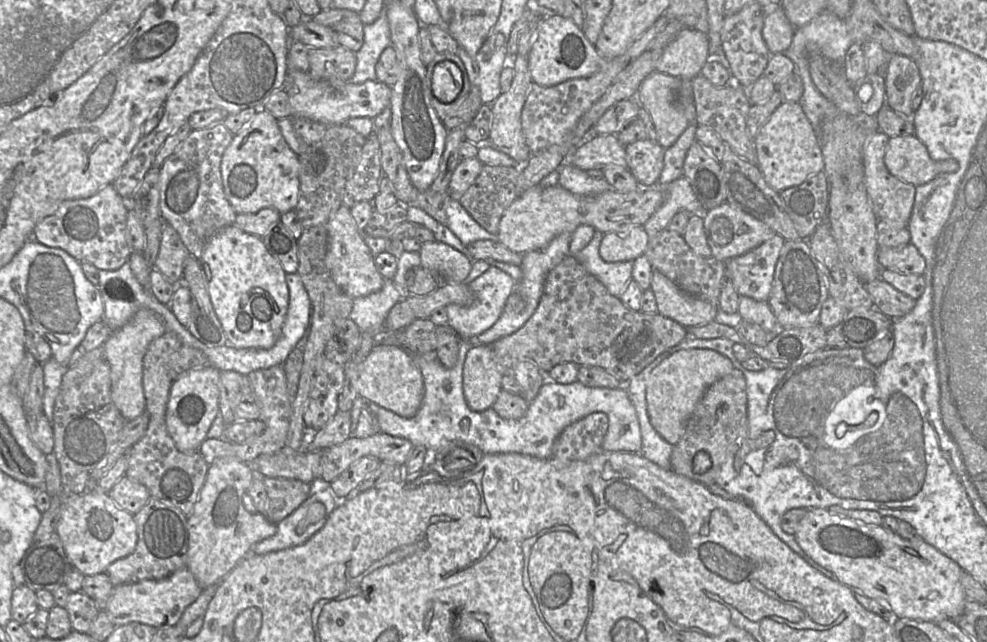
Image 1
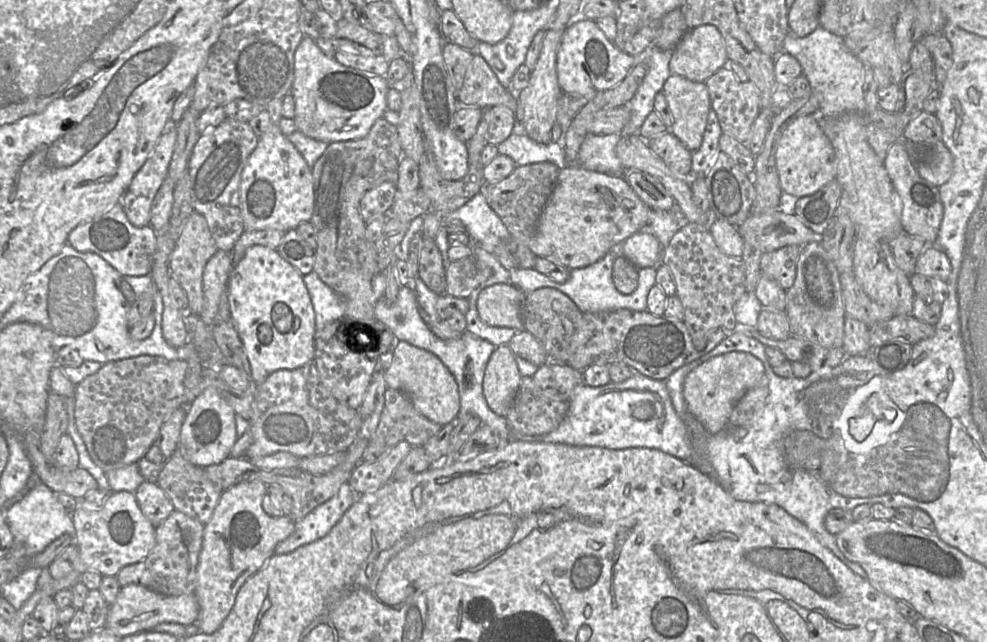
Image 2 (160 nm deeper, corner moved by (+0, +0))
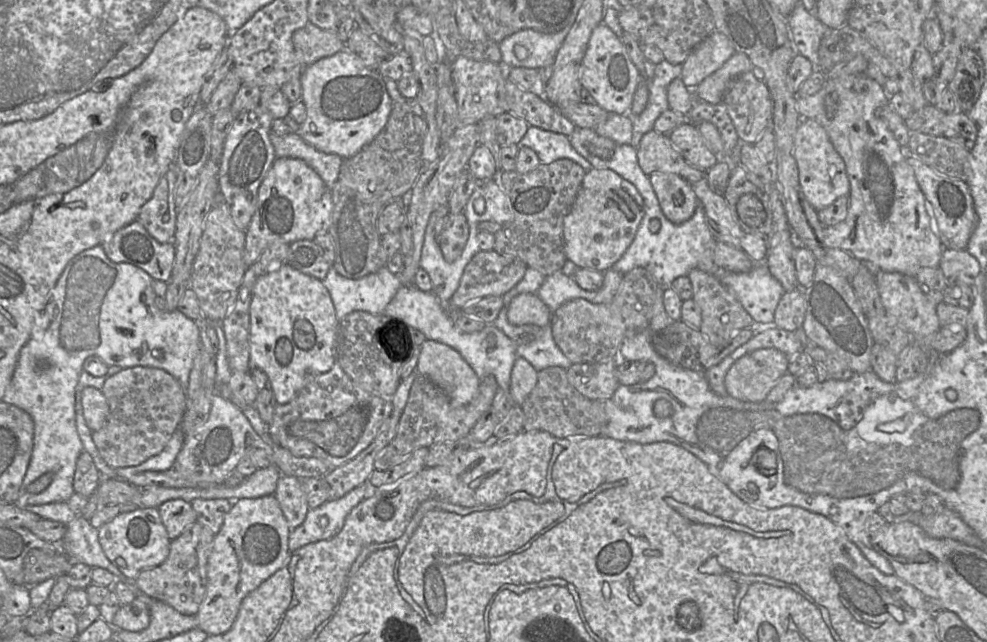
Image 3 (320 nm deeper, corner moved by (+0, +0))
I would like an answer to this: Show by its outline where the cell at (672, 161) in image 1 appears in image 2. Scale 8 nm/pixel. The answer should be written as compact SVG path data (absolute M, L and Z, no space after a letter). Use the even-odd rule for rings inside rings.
M710 108L701 146L696 151L691 151L692 177L703 177L715 165L720 155L719 139L722 134L717 114Z

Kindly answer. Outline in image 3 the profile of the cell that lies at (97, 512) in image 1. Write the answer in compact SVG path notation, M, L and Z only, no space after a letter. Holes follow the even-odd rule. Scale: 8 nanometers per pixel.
M157 508L123 512L98 528L98 540L106 557L129 579L162 564L168 557L171 539Z

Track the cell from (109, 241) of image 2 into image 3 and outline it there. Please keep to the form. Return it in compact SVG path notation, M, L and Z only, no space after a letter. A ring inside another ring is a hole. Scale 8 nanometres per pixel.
M139 221L117 230L100 245L111 261L132 264L153 279L170 281L175 261L173 243L157 241Z

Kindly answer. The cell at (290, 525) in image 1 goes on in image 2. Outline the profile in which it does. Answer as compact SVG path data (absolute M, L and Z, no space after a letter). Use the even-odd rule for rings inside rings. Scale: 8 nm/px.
M343 484L332 498L295 522L294 532L276 545L274 554L290 553L326 536L355 502L356 497L351 486Z

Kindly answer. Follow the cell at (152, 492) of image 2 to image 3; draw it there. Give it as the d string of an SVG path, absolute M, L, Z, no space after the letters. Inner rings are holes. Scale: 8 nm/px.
M182 499L168 500L157 510L171 540L177 538L188 525L197 520L191 504Z

